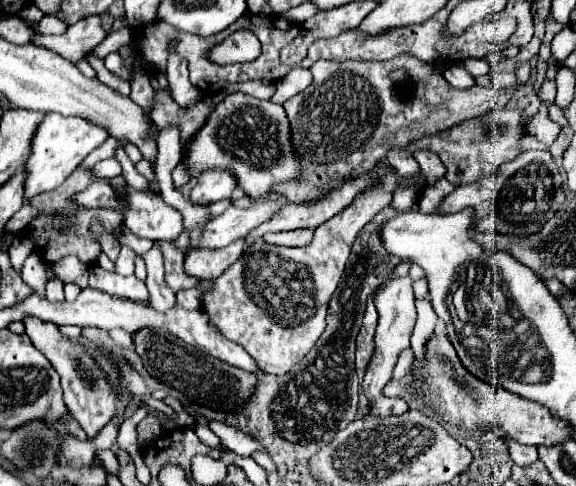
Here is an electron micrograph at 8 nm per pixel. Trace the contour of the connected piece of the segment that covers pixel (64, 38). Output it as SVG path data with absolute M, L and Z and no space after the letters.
M86 16L78 24L68 26L68 30L60 36L32 36L32 42L44 48L50 48L54 52L60 52L70 62L78 62L88 48L96 48L102 38L106 36L106 30L100 24L98 16Z

